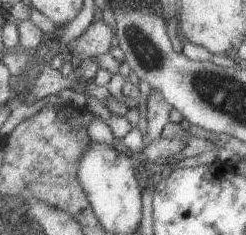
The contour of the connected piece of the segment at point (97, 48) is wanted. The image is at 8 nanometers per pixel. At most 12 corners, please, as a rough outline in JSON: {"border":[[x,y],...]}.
{"border":[[93,22],[70,44],[70,55],[86,59],[109,53],[114,34]]}

